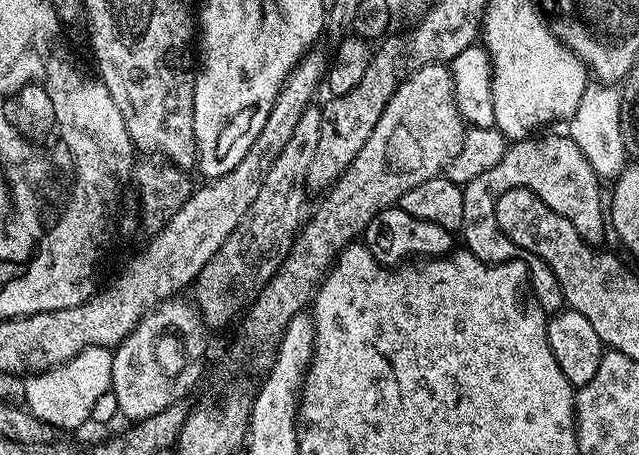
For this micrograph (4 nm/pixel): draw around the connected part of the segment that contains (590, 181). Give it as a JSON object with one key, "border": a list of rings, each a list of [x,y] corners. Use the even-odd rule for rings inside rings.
{"border":[[[564,133],[542,136],[530,136],[521,142],[506,145],[503,160],[495,164],[495,168],[487,168],[487,172],[475,176],[475,180],[463,186],[463,224],[459,231],[465,237],[464,249],[484,262],[512,262],[520,259],[525,263],[529,273],[529,286],[533,299],[541,305],[546,315],[552,316],[565,306],[565,297],[559,288],[559,280],[555,280],[555,272],[539,256],[522,250],[515,245],[497,226],[497,198],[511,188],[527,187],[535,196],[539,196],[559,216],[569,218],[571,224],[590,244],[601,244],[607,230],[607,210],[601,207],[602,179],[587,164],[587,156],[579,152],[579,144],[575,144]]]}

